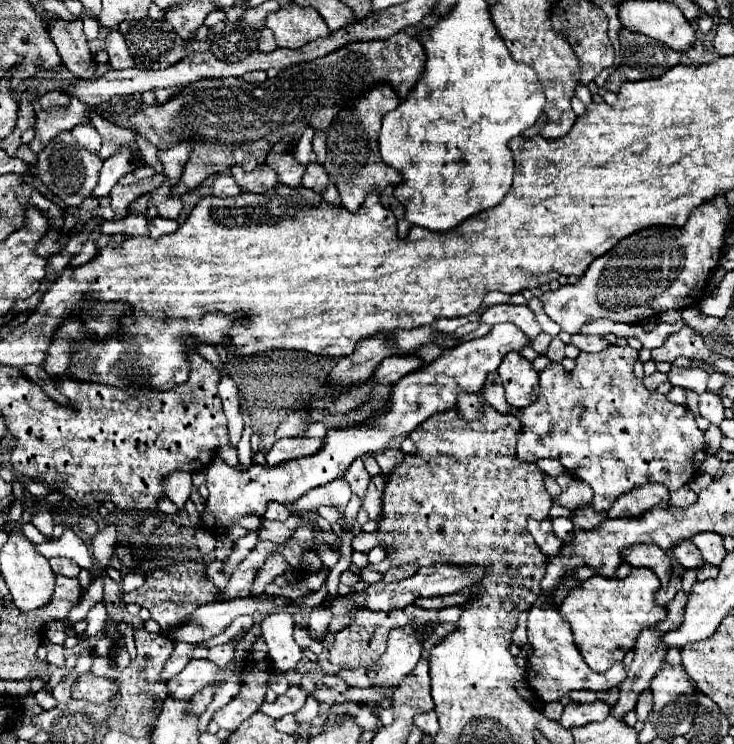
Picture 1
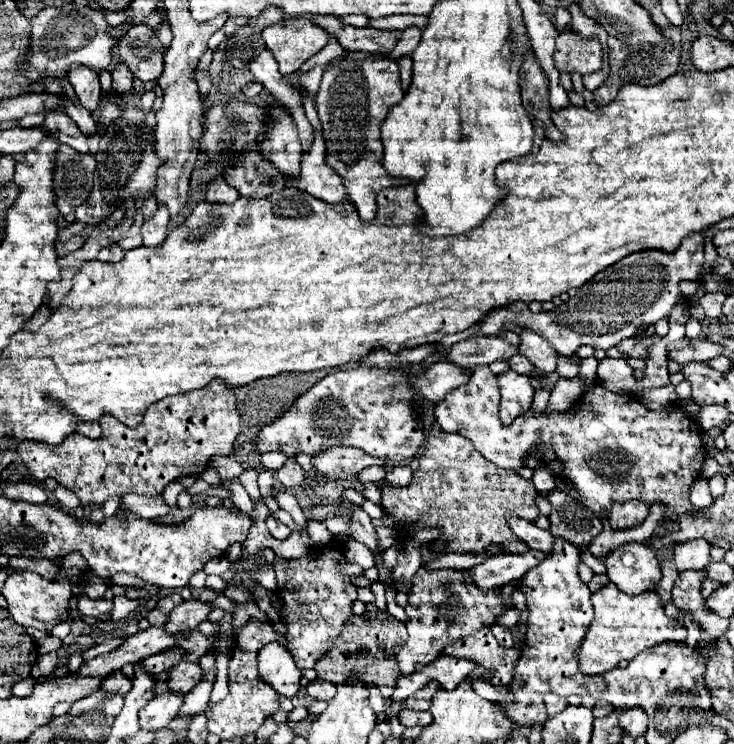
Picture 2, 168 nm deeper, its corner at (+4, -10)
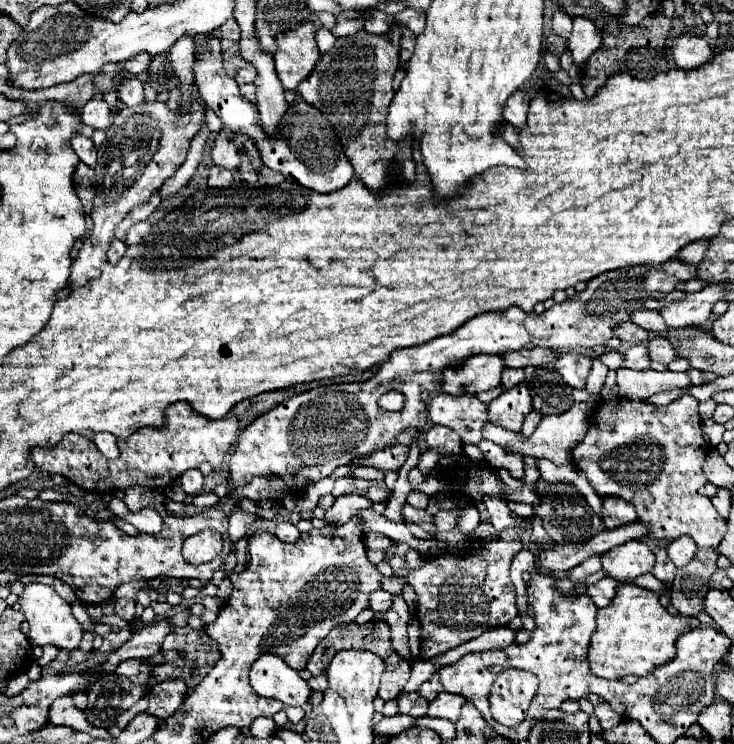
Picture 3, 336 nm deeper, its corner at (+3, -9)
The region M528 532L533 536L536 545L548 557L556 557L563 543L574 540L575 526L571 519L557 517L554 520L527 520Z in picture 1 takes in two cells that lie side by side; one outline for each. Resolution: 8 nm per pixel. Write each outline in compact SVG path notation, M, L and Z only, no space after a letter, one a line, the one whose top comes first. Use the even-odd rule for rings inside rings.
M557 517L551 520L554 533L557 538L561 538L561 542L565 543L574 540L575 526L571 519Z
M530 518L527 520L528 532L533 536L536 545L544 551L548 557L556 557L560 547L563 546L561 538L557 538L554 533L552 522L549 519L539 521Z

